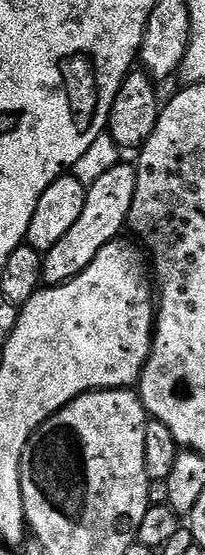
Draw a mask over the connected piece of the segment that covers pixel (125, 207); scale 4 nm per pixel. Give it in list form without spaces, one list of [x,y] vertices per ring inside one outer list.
[[[113,165],[105,169],[93,182],[88,182],[85,190],[83,209],[55,247],[44,250],[41,263],[41,280],[46,286],[61,285],[77,277],[93,262],[95,255],[107,247],[107,243],[122,236],[121,228],[126,228],[131,209],[131,199],[135,195],[136,168],[129,165]]]

